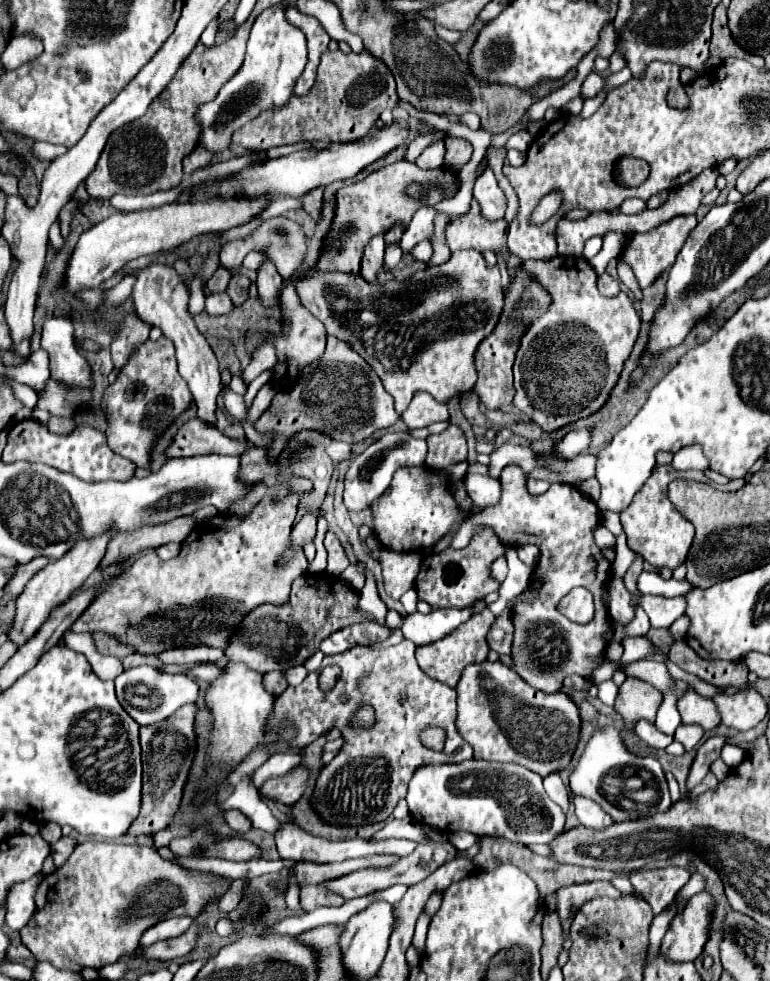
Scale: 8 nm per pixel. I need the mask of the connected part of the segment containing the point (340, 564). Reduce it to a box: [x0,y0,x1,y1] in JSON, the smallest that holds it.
[324,532,348,576]

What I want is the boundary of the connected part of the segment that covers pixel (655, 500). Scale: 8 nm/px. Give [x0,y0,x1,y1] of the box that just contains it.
[620,464,746,570]

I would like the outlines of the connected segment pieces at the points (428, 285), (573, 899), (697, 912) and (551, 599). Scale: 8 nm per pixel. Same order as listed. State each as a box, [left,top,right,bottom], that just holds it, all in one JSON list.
[[220,216,504,414],[558,882,621,950],[662,892,716,962],[450,464,610,692]]

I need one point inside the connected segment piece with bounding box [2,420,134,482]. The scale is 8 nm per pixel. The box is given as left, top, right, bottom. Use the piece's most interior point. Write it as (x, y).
(84, 453)

